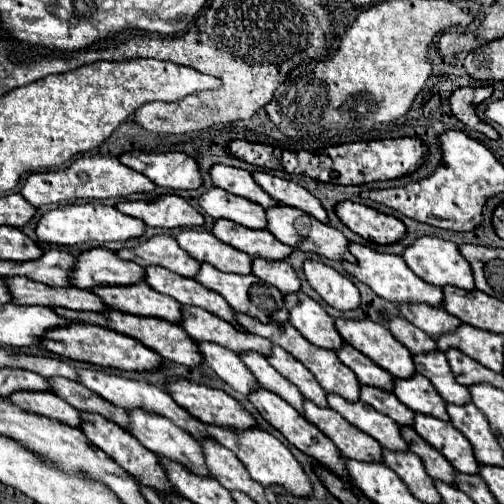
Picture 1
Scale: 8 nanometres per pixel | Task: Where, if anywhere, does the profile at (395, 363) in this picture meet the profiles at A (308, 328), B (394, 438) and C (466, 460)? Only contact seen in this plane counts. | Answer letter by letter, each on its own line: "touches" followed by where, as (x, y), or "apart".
A: touches (338, 332)
B: apart
C: apart

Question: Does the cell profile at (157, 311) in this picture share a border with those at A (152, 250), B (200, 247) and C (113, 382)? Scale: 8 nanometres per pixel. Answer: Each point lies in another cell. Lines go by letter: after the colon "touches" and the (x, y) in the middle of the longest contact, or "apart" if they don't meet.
A: apart
B: apart
C: apart

